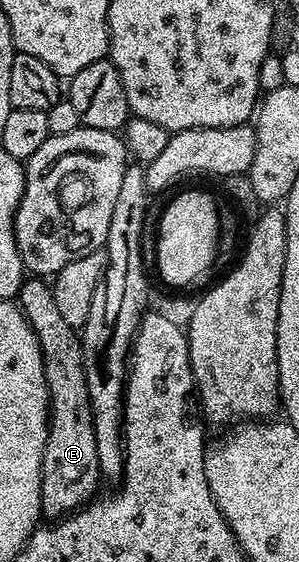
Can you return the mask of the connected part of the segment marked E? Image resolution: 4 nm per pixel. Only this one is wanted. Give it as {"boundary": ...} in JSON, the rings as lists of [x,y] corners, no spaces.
{"boundary":[[[24,280],[19,289],[17,304],[27,316],[27,322],[39,340],[47,394],[51,397],[47,438],[43,440],[39,508],[44,518],[58,519],[82,509],[100,492],[101,474],[97,463],[93,411],[83,366],[83,342],[77,330],[69,327],[69,323],[65,323],[64,317],[57,312],[57,303],[53,303],[53,291],[46,280]]]}

